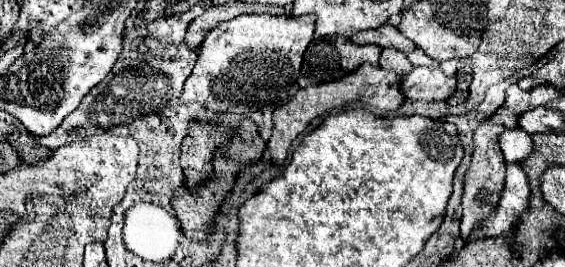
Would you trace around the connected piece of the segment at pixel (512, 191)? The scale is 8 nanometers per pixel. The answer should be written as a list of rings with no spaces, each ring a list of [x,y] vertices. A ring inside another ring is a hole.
[[[506,164],[506,178],[504,178],[504,192],[500,196],[500,202],[490,214],[488,220],[484,220],[474,232],[472,238],[486,238],[486,236],[506,236],[512,234],[512,226],[520,220],[520,214],[528,208],[528,198],[530,198],[530,188],[528,188],[528,178],[524,176],[524,170],[516,164]]]

